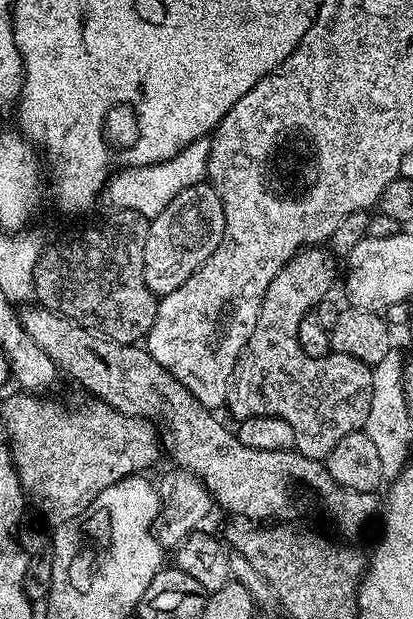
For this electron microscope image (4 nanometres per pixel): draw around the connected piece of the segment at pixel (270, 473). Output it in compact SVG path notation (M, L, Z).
M26 306L21 310L20 319L24 327L26 327L26 333L32 338L32 342L36 342L36 346L40 346L40 350L44 350L44 354L48 354L48 358L52 358L54 363L58 365L59 369L63 373L66 372L74 380L79 380L84 387L93 397L101 400L102 403L112 406L120 414L125 416L132 416L135 418L145 418L147 421L154 422L157 416L170 416L170 452L174 455L174 460L179 469L185 469L187 472L193 474L197 480L201 480L202 484L206 489L209 490L210 495L214 497L214 503L219 509L223 508L226 512L231 512L234 518L241 518L246 522L290 522L297 512L302 512L305 508L310 508L313 504L319 504L328 515L334 519L334 524L343 532L346 536L354 536L370 519L377 517L380 512L380 496L378 492L357 492L356 490L348 490L344 486L340 486L332 478L332 474L326 469L325 463L321 460L313 460L308 458L304 454L300 454L297 450L291 450L285 452L284 450L252 450L252 446L244 446L244 442L240 442L237 431L225 428L220 421L217 420L217 415L211 414L207 409L201 407L197 400L186 391L186 387L180 383L180 381L174 379L174 375L171 372L166 372L158 362L156 358L152 358L149 352L146 351L145 347L139 346L138 344L117 344L113 338L107 338L89 328L80 326L76 321L69 320L66 316L62 316L59 312L54 312L52 309L45 306Z

